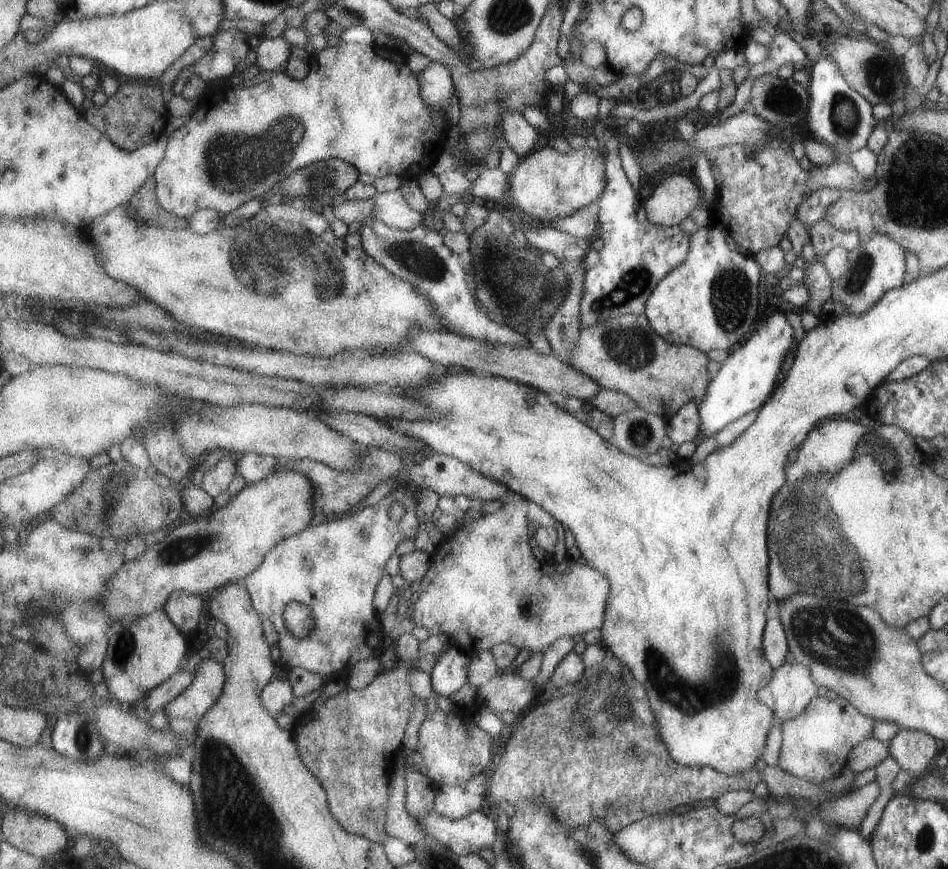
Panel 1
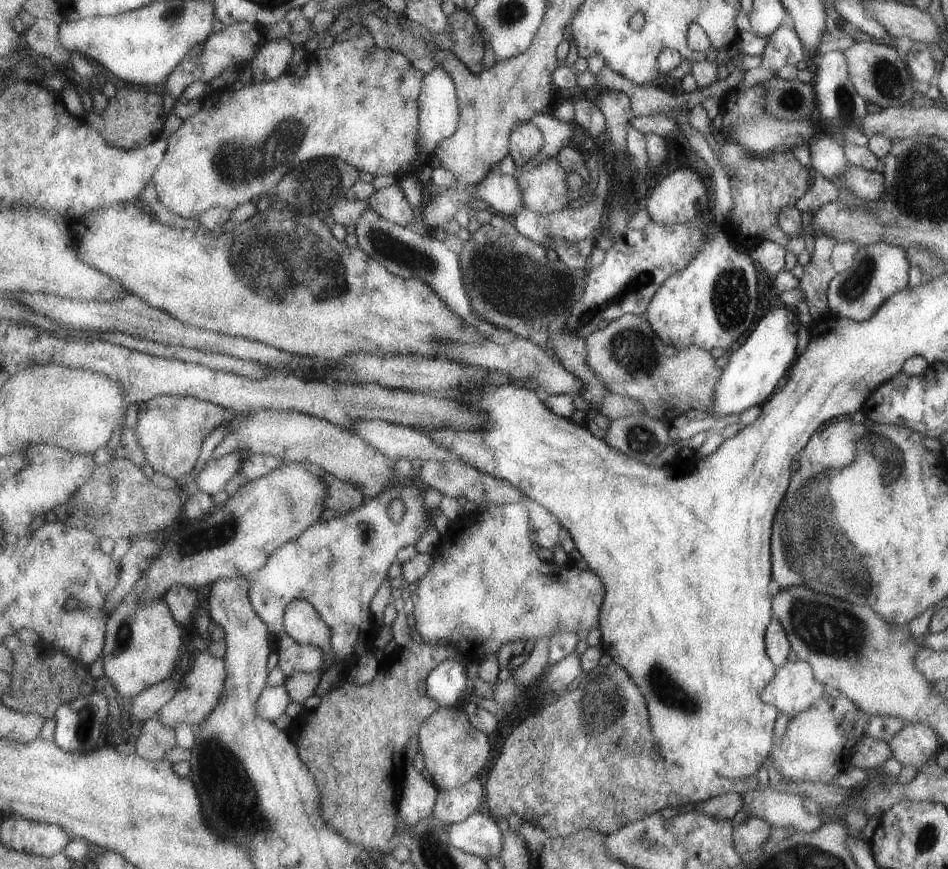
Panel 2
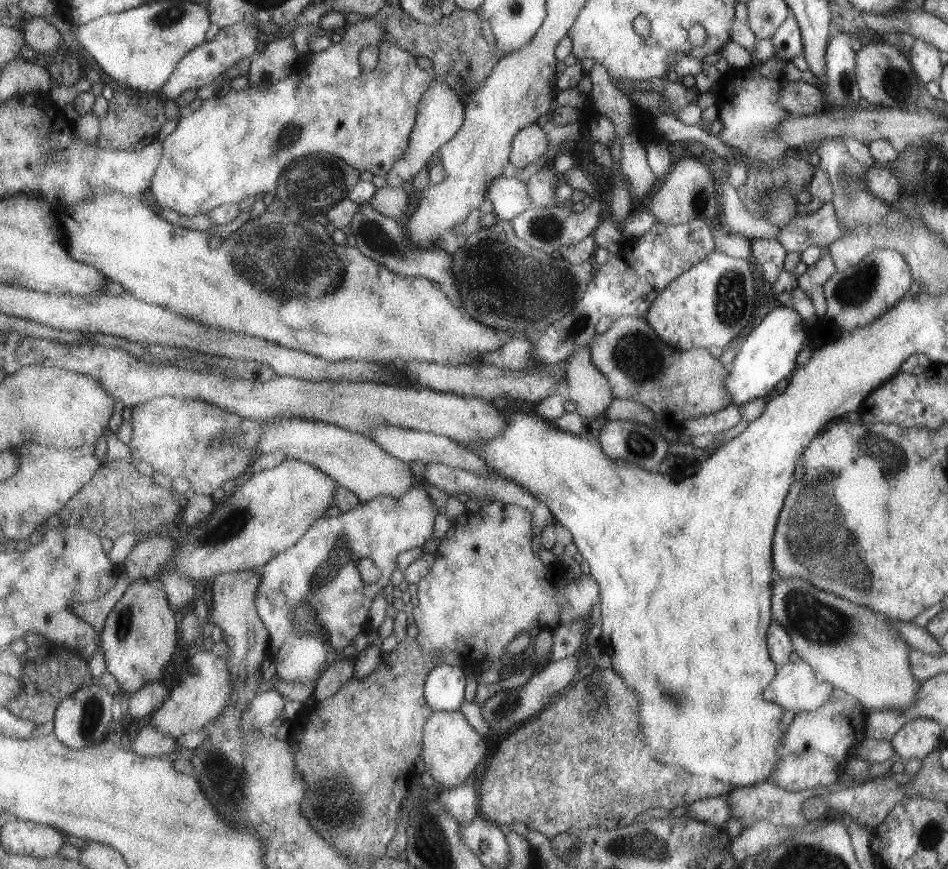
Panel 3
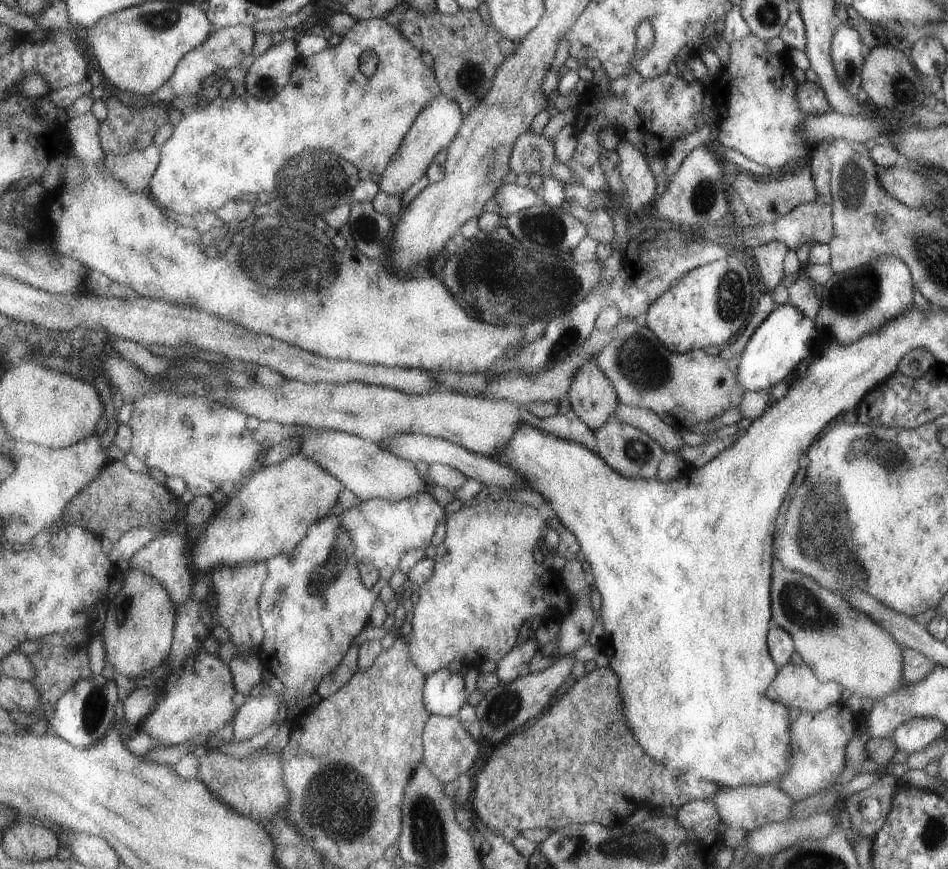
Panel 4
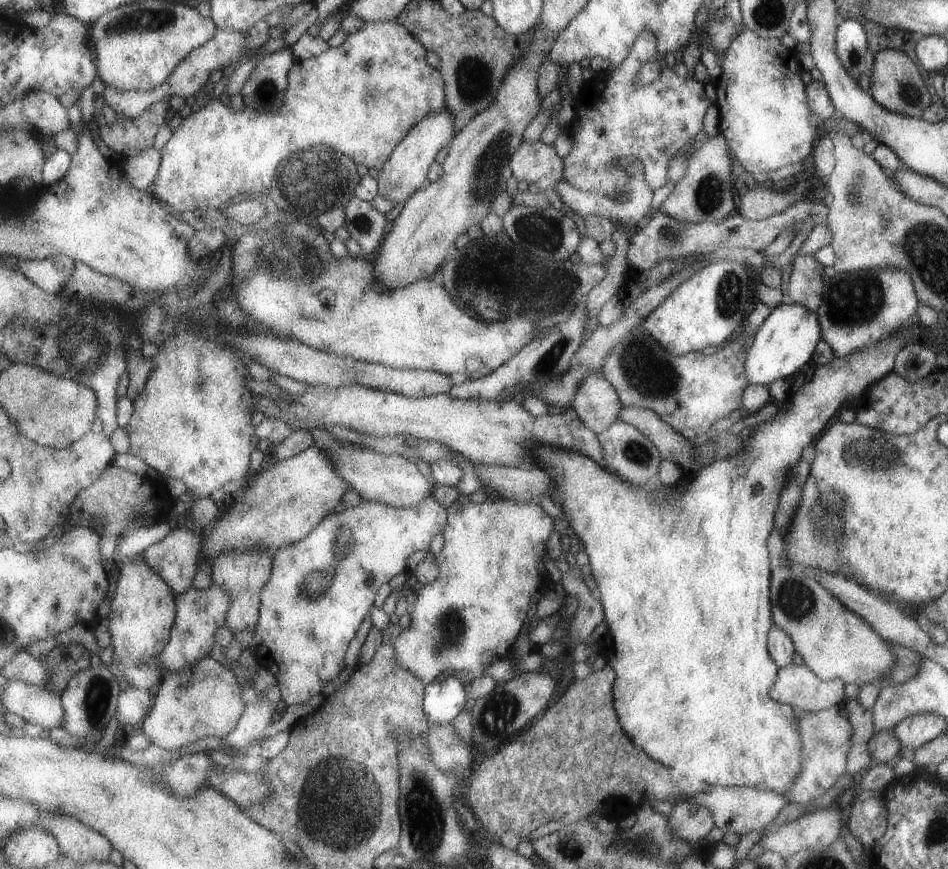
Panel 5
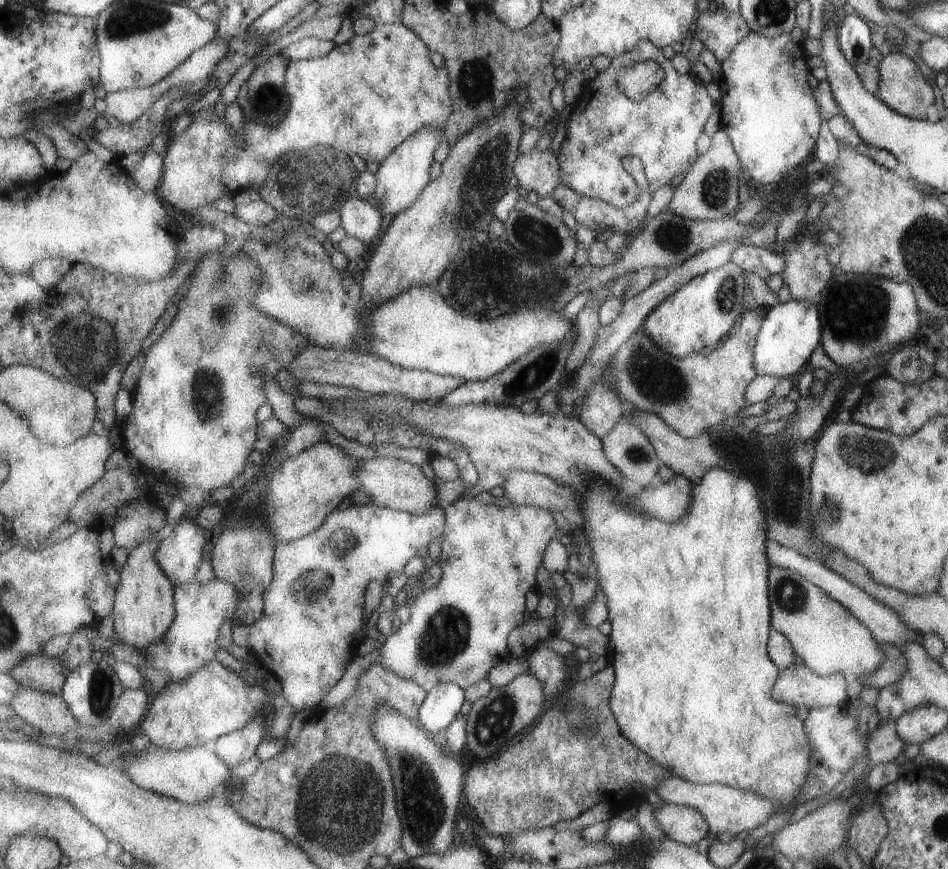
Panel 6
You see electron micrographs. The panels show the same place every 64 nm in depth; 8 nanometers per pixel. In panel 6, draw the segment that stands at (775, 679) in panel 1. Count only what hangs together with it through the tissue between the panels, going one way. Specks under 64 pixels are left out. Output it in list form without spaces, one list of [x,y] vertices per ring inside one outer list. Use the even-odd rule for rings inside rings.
[[[791,664],[783,674],[779,674],[779,682],[775,682],[775,690],[771,690],[771,698],[779,700],[779,704],[783,702],[787,706],[807,710],[839,706],[841,702],[847,702],[847,682],[841,674],[819,678],[803,664]]]

